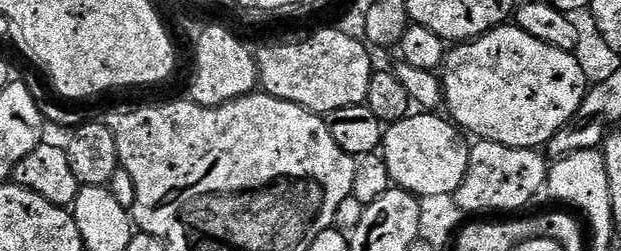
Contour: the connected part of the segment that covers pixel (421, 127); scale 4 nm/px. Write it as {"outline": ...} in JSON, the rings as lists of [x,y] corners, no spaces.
{"outline":[[[435,112],[412,113],[390,125],[383,134],[381,156],[392,183],[419,198],[435,194],[454,195],[466,176],[469,157],[459,138],[460,131],[446,117],[443,119],[437,115],[439,114]]]}

